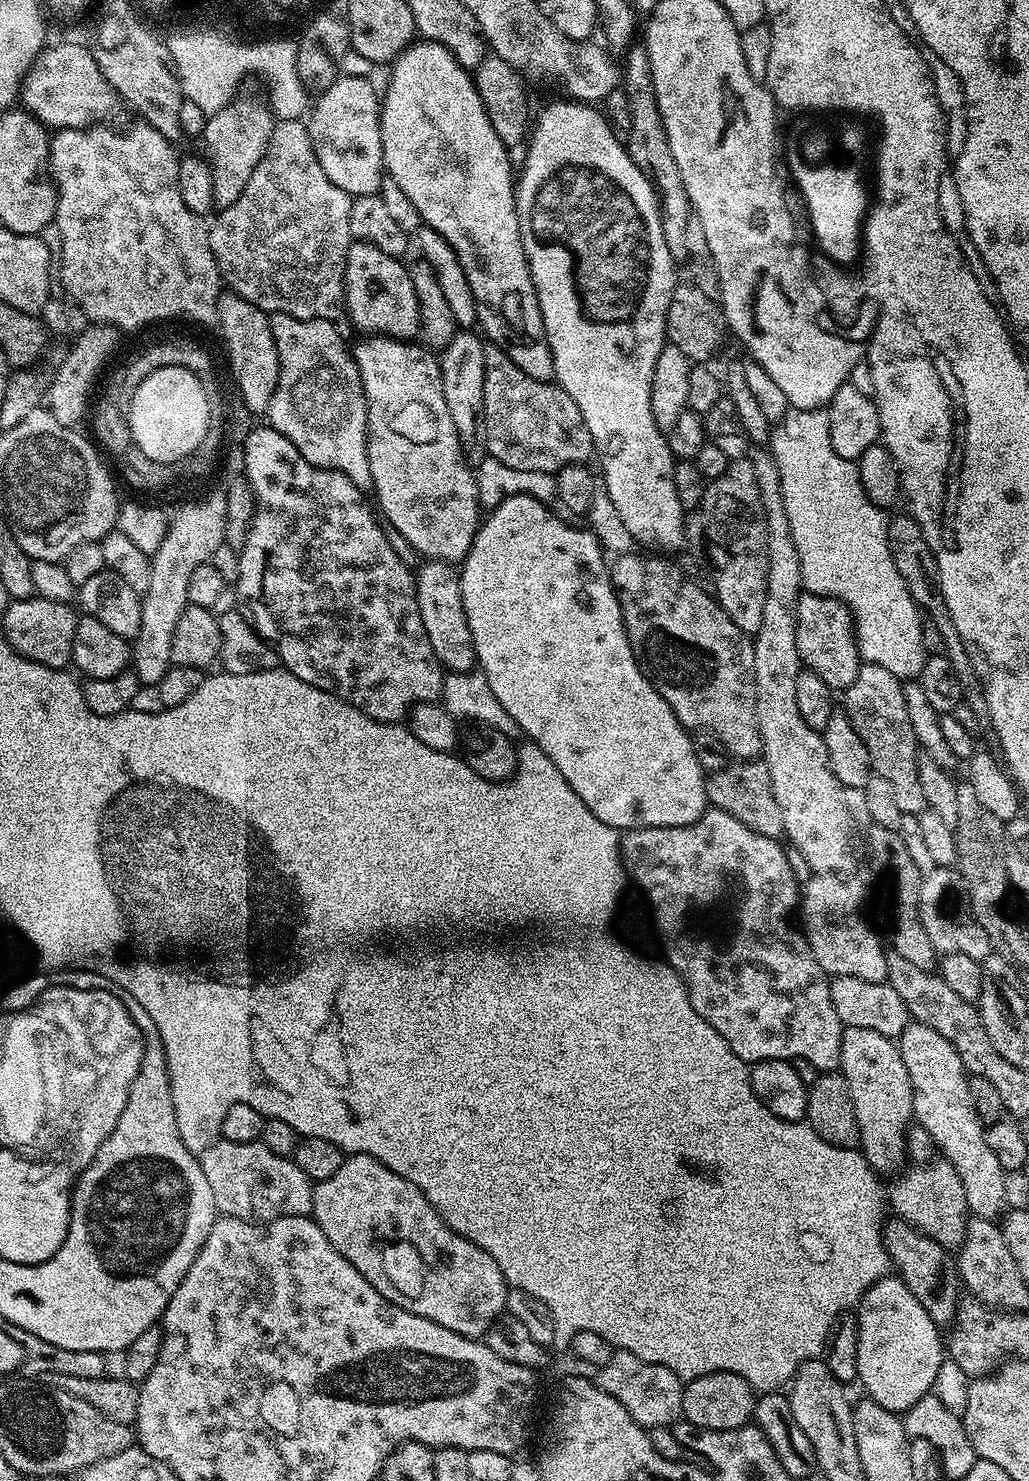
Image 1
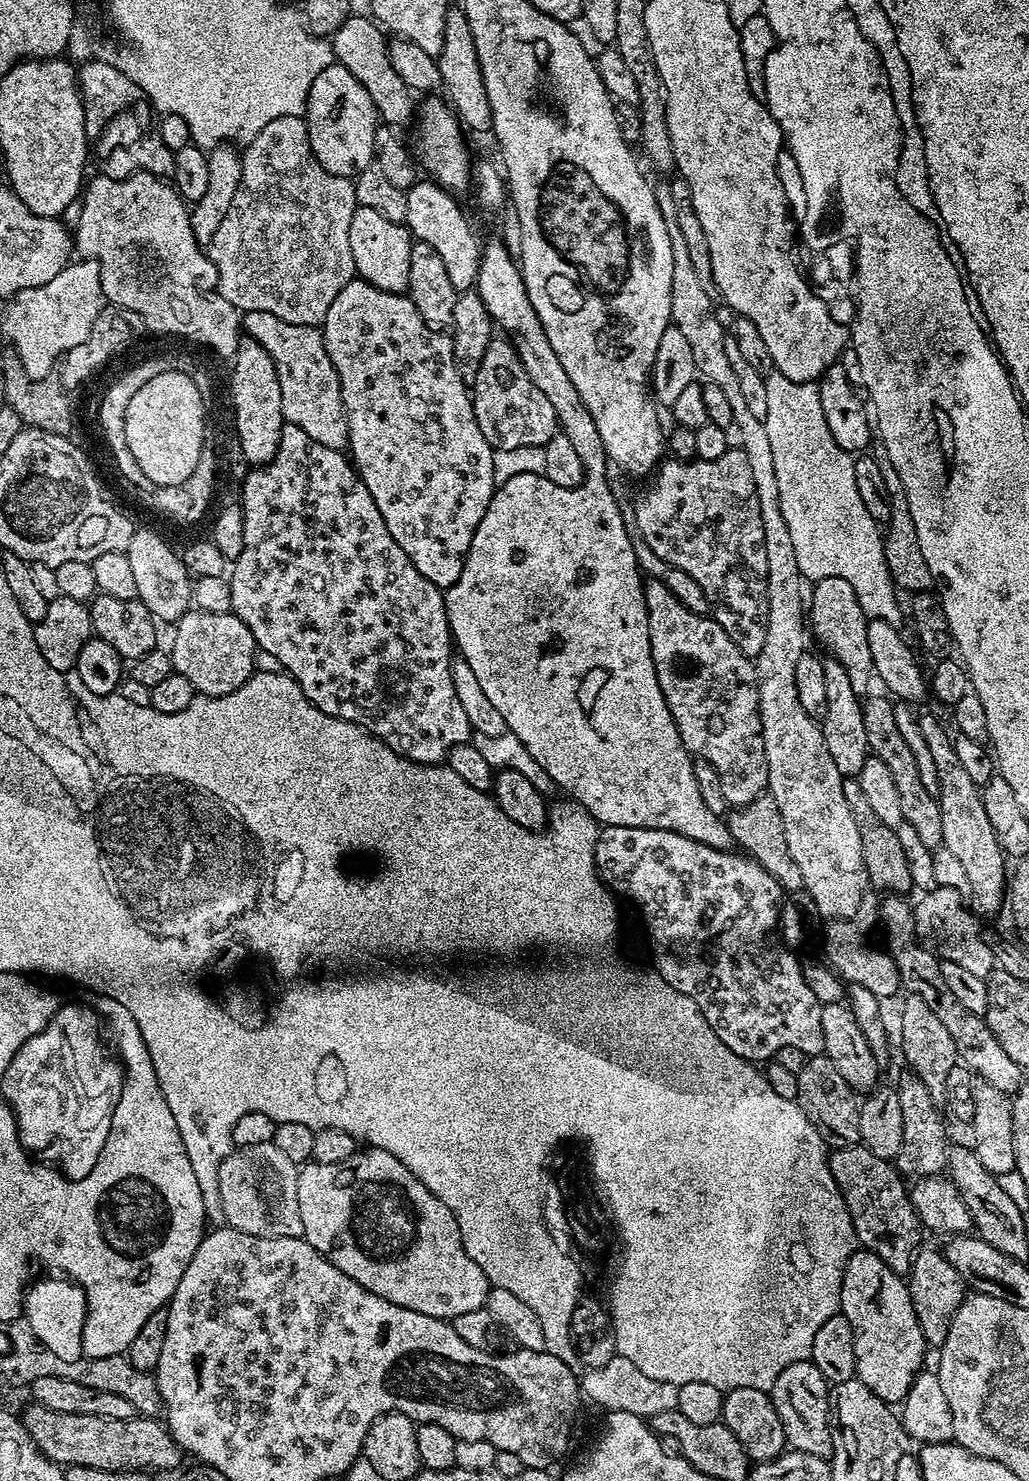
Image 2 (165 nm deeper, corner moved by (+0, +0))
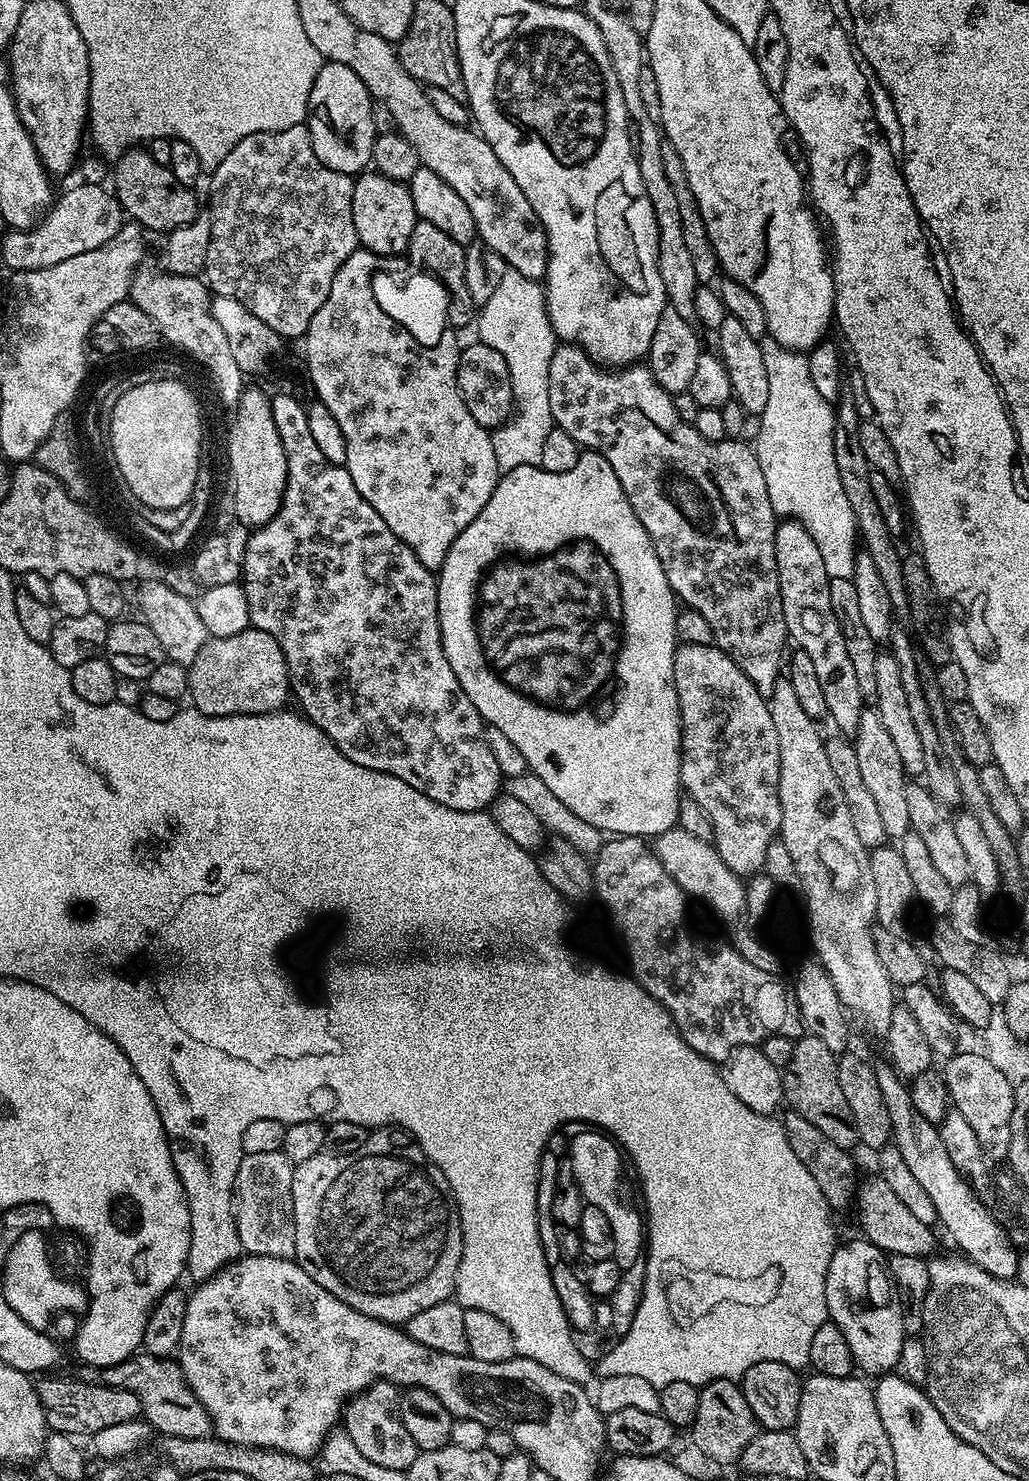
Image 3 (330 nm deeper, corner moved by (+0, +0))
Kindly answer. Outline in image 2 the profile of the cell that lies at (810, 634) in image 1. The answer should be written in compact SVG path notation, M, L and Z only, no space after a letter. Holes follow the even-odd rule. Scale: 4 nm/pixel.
M822 578L810 588L810 632L820 639L827 655L846 670L850 686L861 698L869 695L868 687L874 684L874 669L870 658L870 642L866 639L869 618L858 606L858 594L846 578Z

